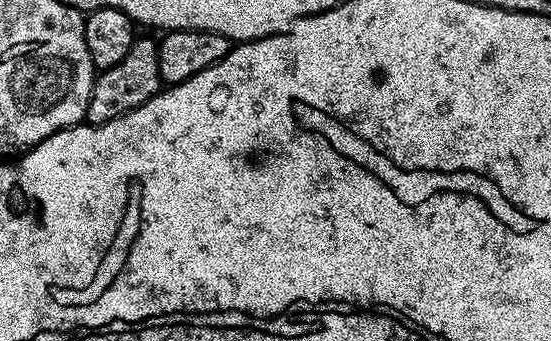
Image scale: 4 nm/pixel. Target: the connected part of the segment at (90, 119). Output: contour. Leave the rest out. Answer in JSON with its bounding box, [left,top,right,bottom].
[85,36,164,125]

